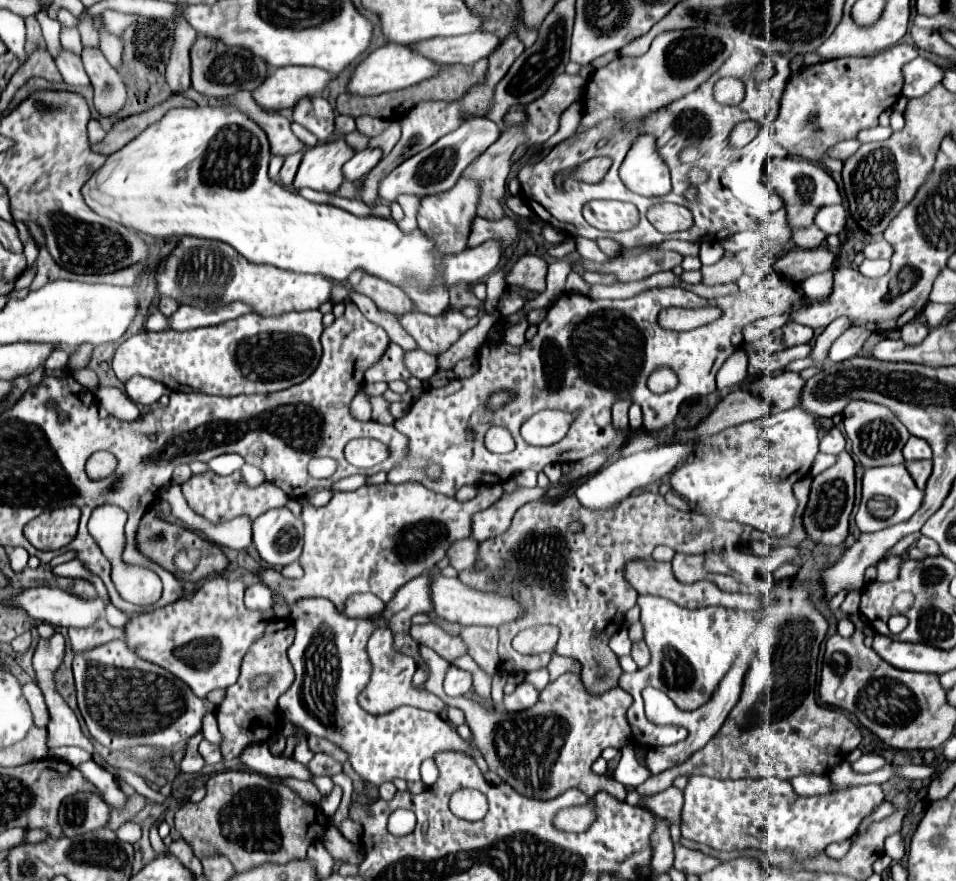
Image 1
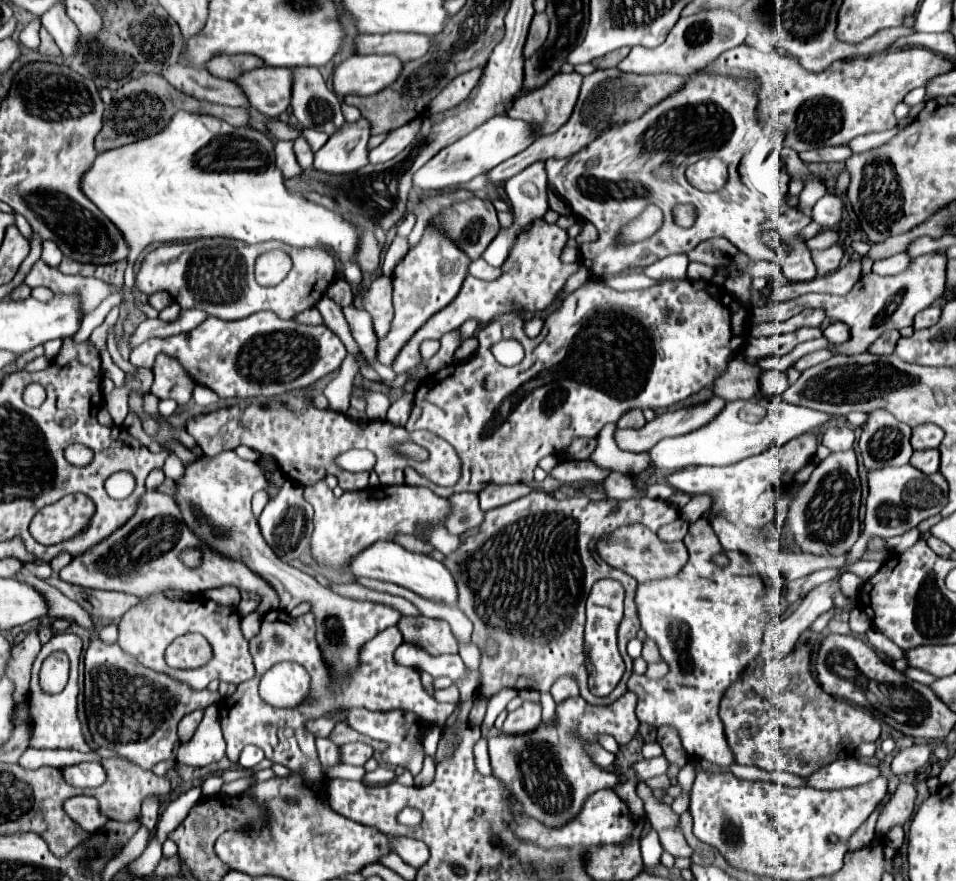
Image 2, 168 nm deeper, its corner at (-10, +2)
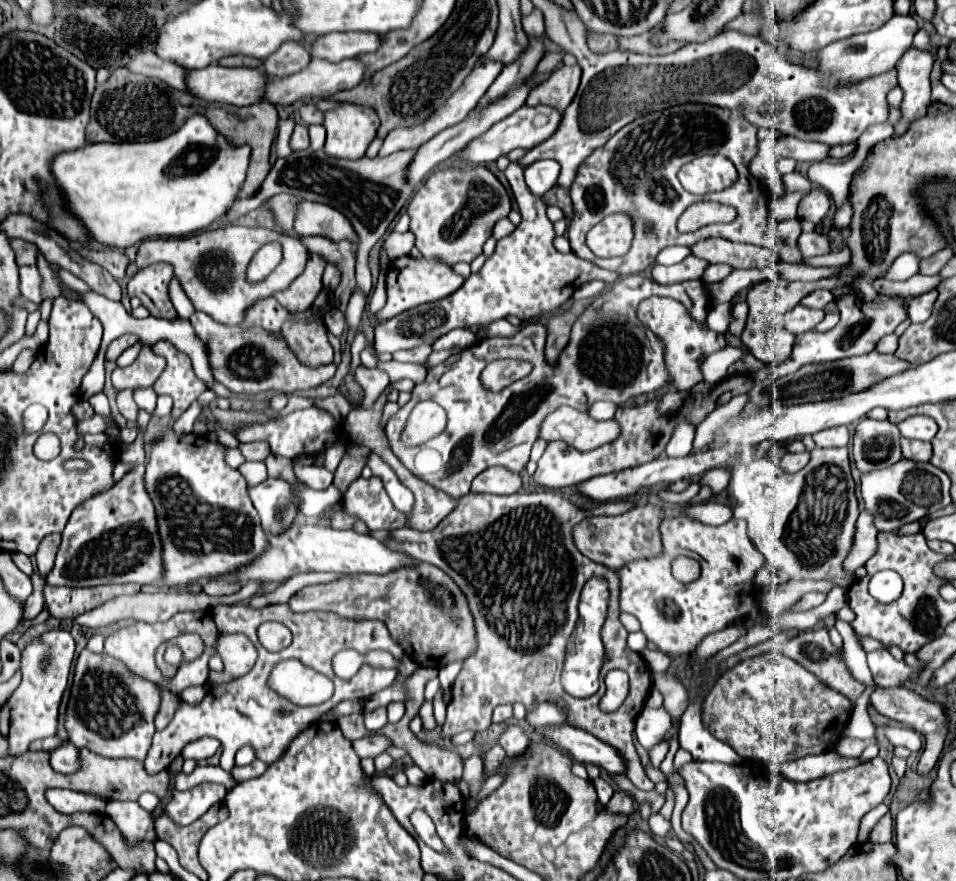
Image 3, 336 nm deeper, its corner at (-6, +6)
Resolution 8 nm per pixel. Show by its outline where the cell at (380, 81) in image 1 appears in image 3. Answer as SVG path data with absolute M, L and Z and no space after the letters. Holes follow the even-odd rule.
M360 57L342 59L338 63L332 63L326 59L312 59L310 65L296 75L290 75L284 79L272 77L270 85L266 85L266 101L278 103L278 105L292 105L294 101L298 101L302 97L330 97L338 91L354 89L356 85L360 85L364 81L364 77L366 77L366 65L362 63Z

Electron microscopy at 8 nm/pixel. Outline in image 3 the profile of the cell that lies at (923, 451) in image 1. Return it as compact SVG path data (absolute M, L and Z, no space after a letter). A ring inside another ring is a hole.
M916 415L916 417L908 417L902 423L898 423L898 429L900 429L902 437L906 437L906 439L930 441L930 439L934 439L934 435L938 431L938 425L934 423L932 417Z

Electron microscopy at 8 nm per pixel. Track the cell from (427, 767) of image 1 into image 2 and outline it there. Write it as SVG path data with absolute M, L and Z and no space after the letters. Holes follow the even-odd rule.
M431 725L430 727L428 727L428 731L424 733L424 736L421 740L425 753L428 753L428 755L432 755L432 757L436 755L441 732L442 727L439 728L436 725Z

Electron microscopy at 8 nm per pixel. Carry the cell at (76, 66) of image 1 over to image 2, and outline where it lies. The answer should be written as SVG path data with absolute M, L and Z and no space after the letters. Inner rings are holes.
M60 3L52 5L40 19L42 19L42 27L46 27L46 31L54 37L60 51L64 55L74 55L80 33L76 29L74 21L66 15L64 5L60 5Z

